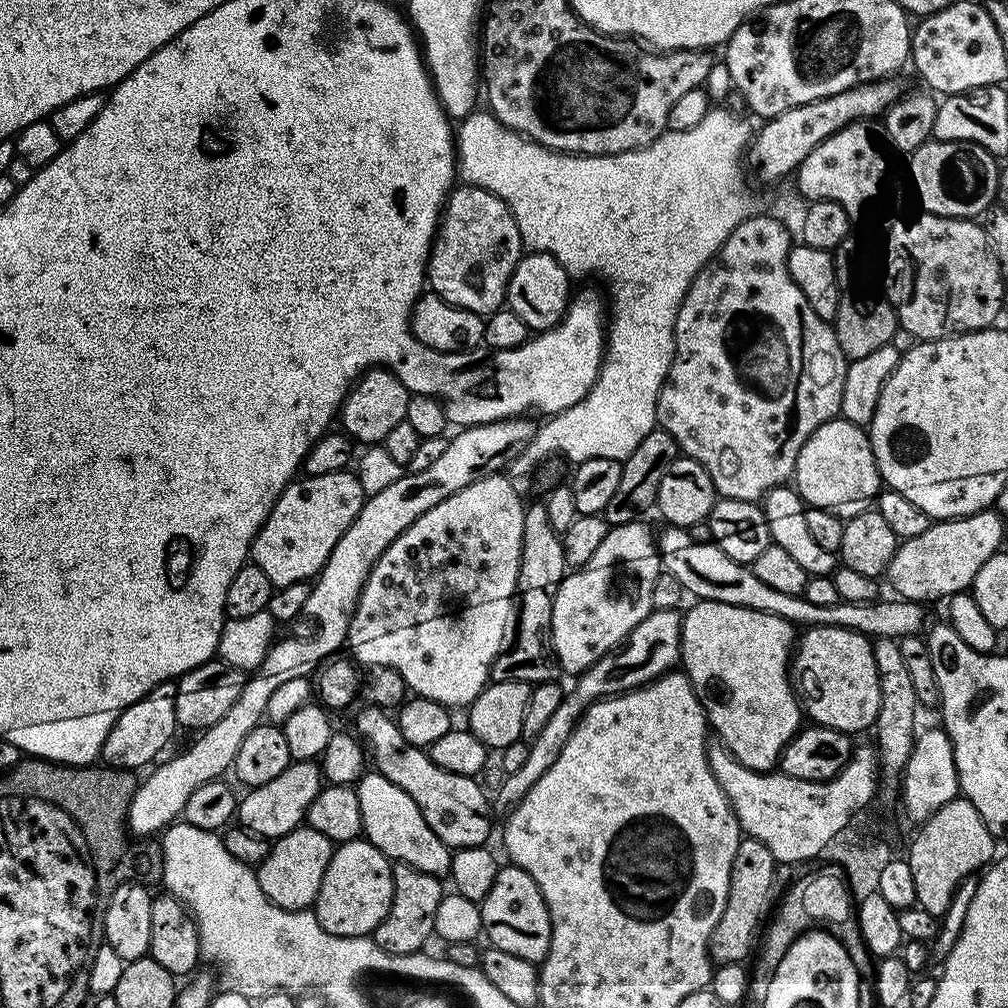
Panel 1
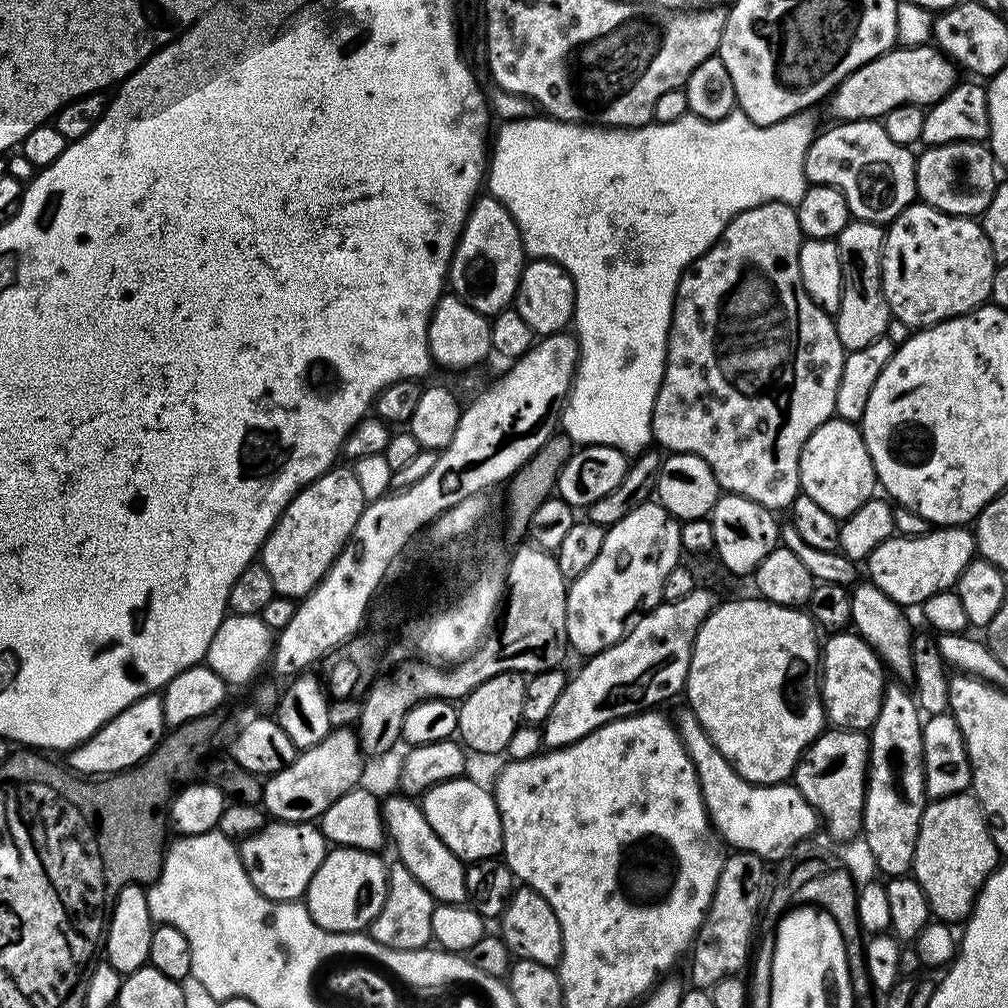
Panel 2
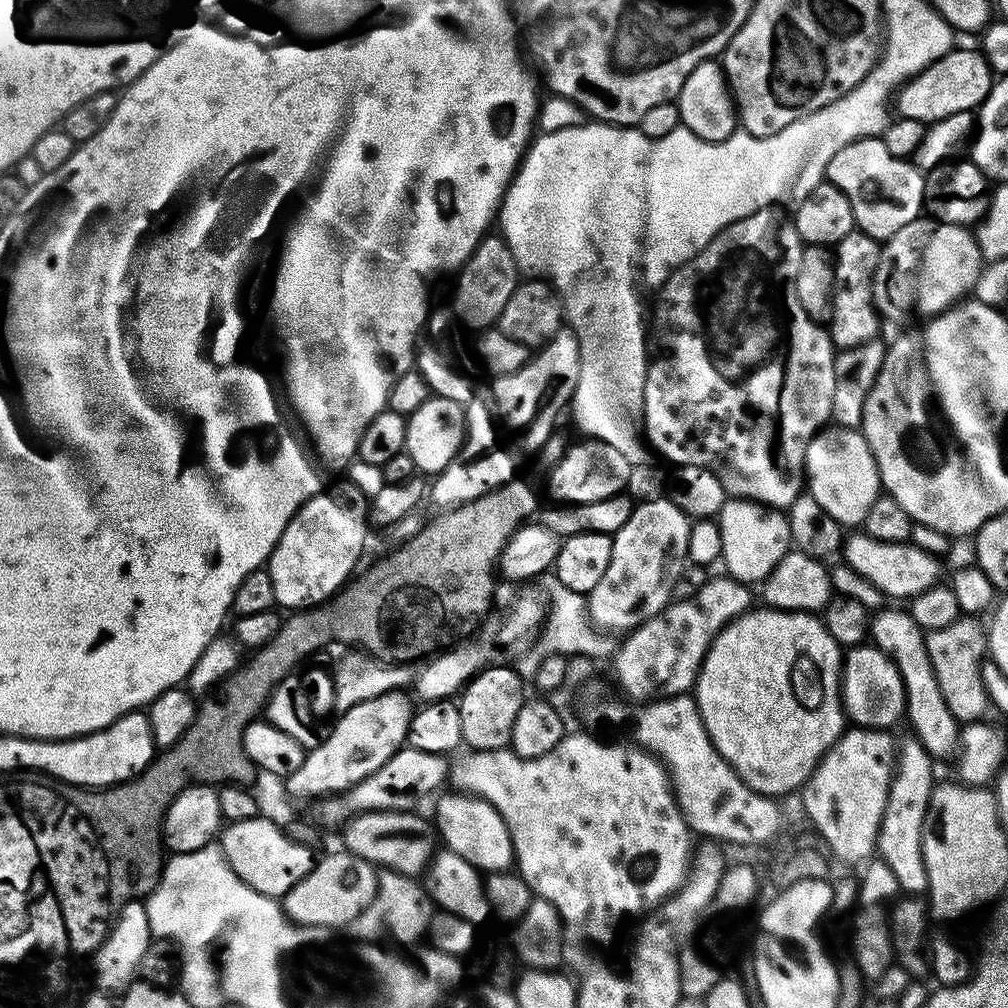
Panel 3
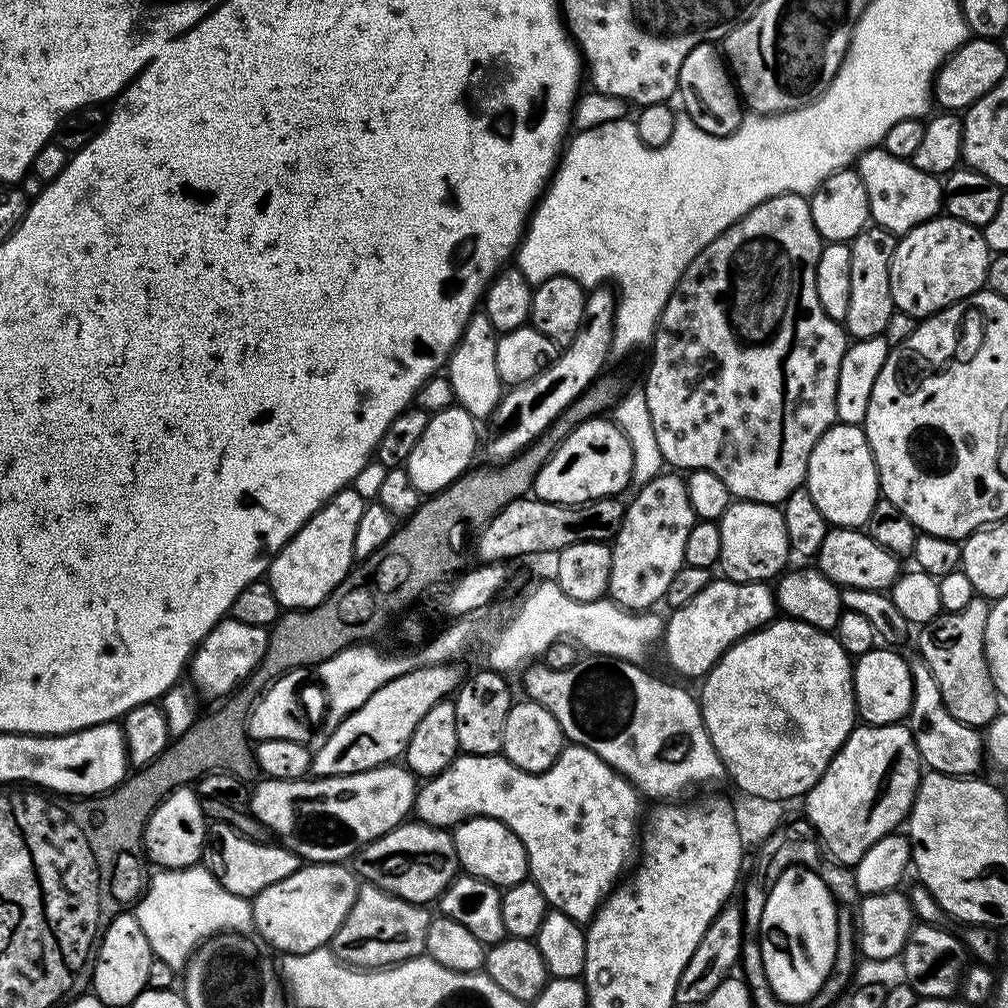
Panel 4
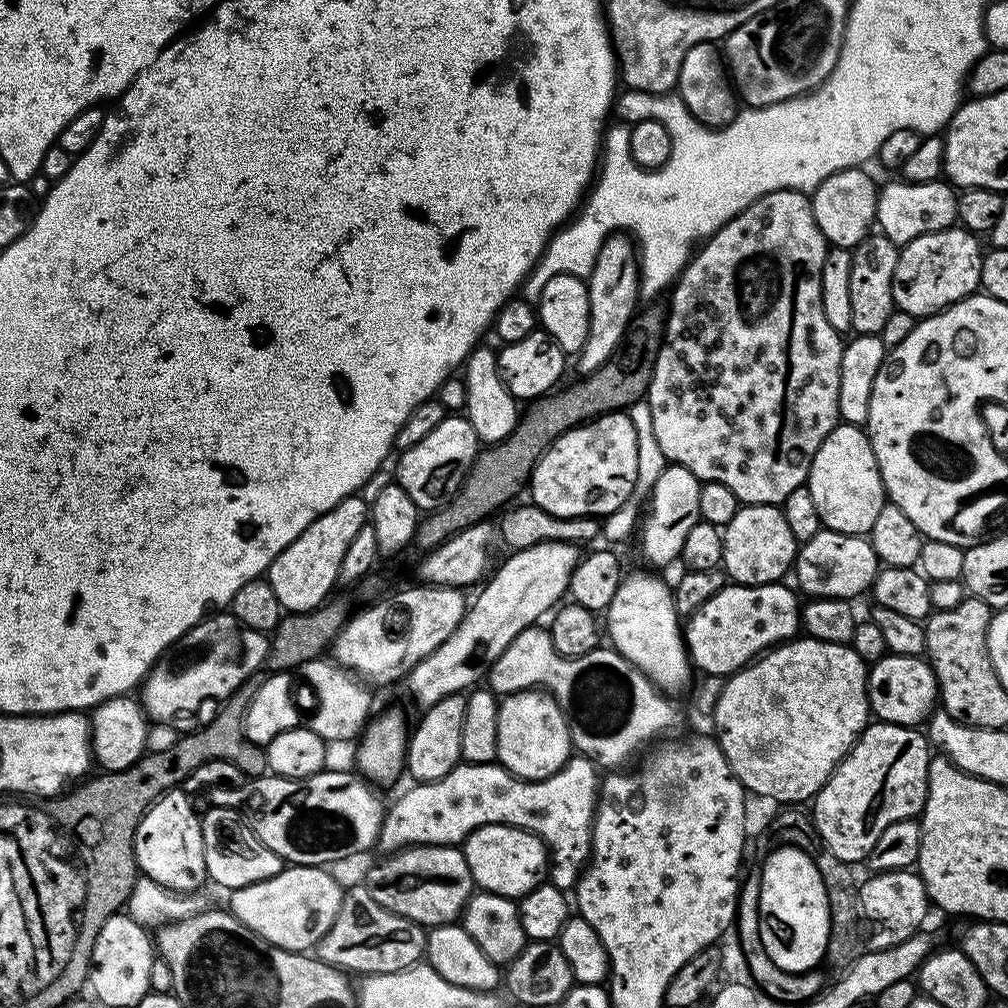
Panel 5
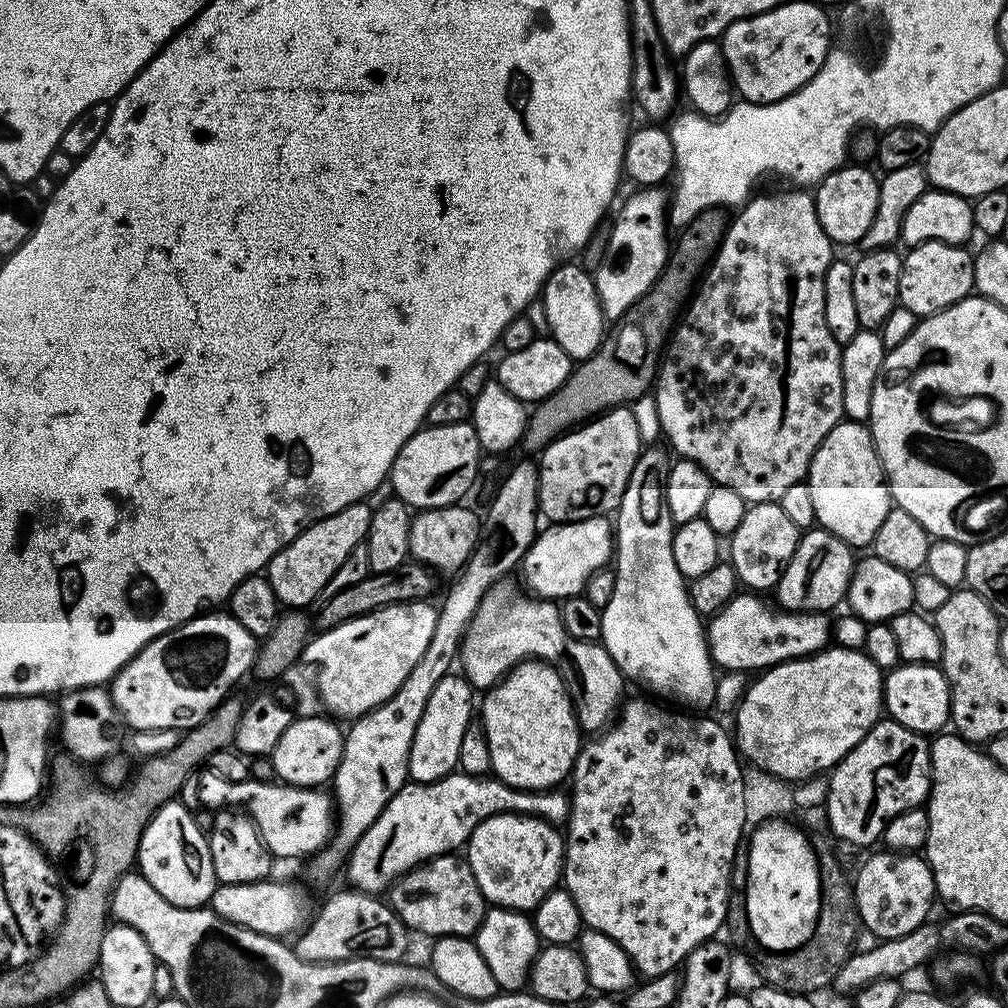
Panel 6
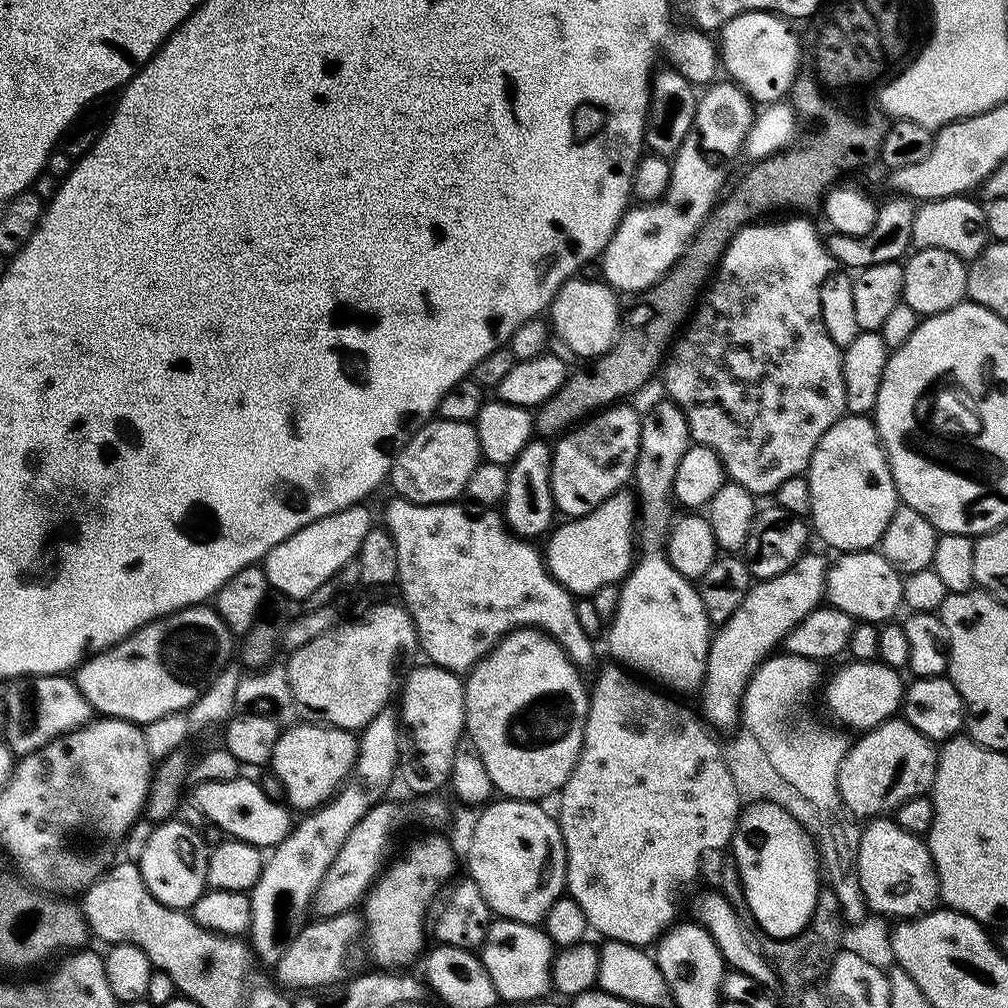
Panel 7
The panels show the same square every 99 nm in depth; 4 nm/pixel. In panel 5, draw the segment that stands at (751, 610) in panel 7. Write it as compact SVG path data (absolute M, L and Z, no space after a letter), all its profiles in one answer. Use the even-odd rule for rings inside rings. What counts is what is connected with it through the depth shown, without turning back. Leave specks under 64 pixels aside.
M821 530L818 534L814 534L814 538L810 538L810 542L799 545L796 553L796 563L794 565L794 577L800 583L799 591L805 592L808 598L838 598L839 600L851 601L852 596L856 596L859 592L866 593L873 587L877 573L880 572L882 565L876 559L876 552L872 549L871 539L864 536L851 536L850 534L842 534L841 532L829 532Z

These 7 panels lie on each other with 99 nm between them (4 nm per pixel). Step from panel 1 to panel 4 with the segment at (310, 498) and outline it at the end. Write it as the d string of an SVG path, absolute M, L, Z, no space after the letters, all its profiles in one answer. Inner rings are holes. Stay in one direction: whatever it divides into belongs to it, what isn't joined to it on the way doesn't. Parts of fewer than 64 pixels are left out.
M355 487L341 488L337 496L322 505L273 556L266 579L270 590L274 590L274 598L278 598L281 609L318 606L339 584L349 579L354 564L355 534L365 505L365 497L359 496Z

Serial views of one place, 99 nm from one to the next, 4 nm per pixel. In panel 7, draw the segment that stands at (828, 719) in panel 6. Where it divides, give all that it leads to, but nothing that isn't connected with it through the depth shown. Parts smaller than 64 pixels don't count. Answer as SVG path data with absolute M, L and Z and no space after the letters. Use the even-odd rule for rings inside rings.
M870 660L848 662L832 677L827 677L823 685L824 704L828 712L837 720L837 725L867 730L876 728L886 720L891 720L901 711L904 702L905 681L900 681L901 673L895 668Z

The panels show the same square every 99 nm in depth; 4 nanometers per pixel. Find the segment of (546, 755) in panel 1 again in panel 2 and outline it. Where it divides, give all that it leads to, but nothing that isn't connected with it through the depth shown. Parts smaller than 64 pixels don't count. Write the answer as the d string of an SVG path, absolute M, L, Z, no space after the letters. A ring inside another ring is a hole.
M698 586L690 594L686 594L686 598L664 600L643 613L614 646L587 657L583 661L584 665L561 687L554 706L542 722L543 747L548 750L565 748L567 744L586 738L586 734L598 730L606 721L633 715L637 710L655 709L663 700L672 700L679 692L681 695L688 682L688 667L696 635L702 622L712 613L717 603L717 597L712 597L711 590L704 586Z

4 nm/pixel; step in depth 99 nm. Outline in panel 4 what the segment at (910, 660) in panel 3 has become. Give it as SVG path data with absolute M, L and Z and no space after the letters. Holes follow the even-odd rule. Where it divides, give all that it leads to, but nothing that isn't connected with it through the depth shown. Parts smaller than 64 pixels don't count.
M923 658L913 659L912 670L912 705L906 717L908 729L914 734L914 742L920 751L921 761L931 771L947 776L975 777L976 772L986 764L985 737L970 725L964 725L947 712L942 694L931 674L930 666Z

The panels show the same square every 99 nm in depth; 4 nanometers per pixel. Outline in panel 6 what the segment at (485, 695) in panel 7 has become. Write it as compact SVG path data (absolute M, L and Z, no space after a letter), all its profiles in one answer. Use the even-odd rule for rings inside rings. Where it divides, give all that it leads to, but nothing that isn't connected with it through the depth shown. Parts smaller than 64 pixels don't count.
M535 658L525 659L516 665L499 684L487 689L484 696L484 737L490 746L492 772L511 788L530 792L552 790L569 779L576 766L576 756L582 747L582 729L576 721L572 697L564 683L563 675L555 672L553 665Z

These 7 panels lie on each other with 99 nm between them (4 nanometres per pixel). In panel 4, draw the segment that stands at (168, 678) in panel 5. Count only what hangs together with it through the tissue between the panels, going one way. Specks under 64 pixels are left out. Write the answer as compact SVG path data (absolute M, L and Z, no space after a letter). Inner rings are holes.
M231 618L221 620L204 635L204 641L196 645L196 650L190 657L191 683L208 696L227 697L233 689L243 684L262 662L268 649L268 633L269 629L246 626L246 622Z

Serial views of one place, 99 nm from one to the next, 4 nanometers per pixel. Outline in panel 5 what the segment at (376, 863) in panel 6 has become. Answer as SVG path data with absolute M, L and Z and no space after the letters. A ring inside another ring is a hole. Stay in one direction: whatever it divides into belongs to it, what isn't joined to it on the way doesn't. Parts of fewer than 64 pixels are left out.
M580 754L573 755L567 764L563 764L562 767L560 767L559 772L555 772L554 775L545 780L523 780L512 772L507 772L503 764L499 762L490 764L465 764L461 762L457 764L456 767L450 769L442 778L427 782L413 783L411 785L413 788L410 789L409 792L402 793L393 804L390 804L390 807L384 815L384 822L380 827L378 848L381 848L381 853L387 854L397 852L399 848L406 848L414 844L451 844L453 846L460 846L468 839L471 832L478 830L482 826L486 826L487 824L509 824L512 828L521 828L527 832L533 832L538 839L543 840L544 843L548 845L552 863L550 868L550 882L554 886L565 890L575 889L576 881L580 879L580 874L584 871L592 850L592 821L596 814L596 801L598 799L598 775L596 776L596 772L598 773L597 765L593 763L591 759L585 758Z

